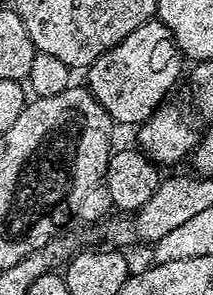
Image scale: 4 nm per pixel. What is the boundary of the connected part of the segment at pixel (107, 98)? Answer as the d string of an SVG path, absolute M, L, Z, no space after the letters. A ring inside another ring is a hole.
M152 19L141 23L137 31L125 35L105 55L101 55L86 70L86 88L109 111L116 126L132 125L138 127L155 114L155 110L168 100L167 92L179 81L183 73L185 58L179 52L177 43L162 21Z

